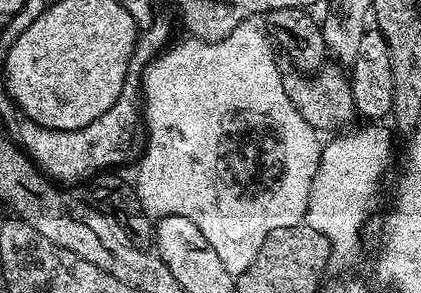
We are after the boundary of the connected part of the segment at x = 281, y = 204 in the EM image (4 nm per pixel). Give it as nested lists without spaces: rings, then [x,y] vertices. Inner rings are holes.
[[[243,23],[214,44],[189,38],[186,44],[162,51],[143,72],[147,139],[135,179],[137,197],[150,217],[182,216],[195,222],[211,250],[234,274],[255,262],[259,246],[275,230],[304,221],[323,147],[319,132],[304,121],[288,98],[282,69],[277,69],[269,40],[255,24]]]

